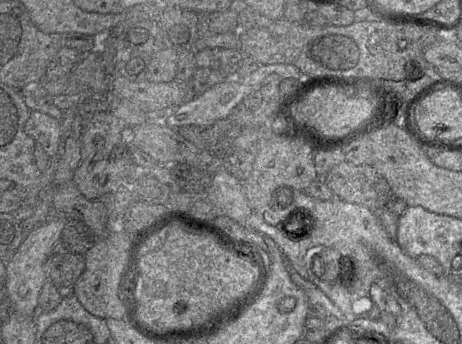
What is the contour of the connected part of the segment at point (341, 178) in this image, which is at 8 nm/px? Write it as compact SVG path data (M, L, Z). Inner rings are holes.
M345 160L319 178L338 198L371 211L385 208L392 196L387 181L372 165L354 165Z

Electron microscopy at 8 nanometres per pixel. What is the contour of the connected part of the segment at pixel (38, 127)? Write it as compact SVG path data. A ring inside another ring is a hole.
M33 110L26 121L25 132L42 146L51 159L56 157L61 135L61 123L59 120Z

